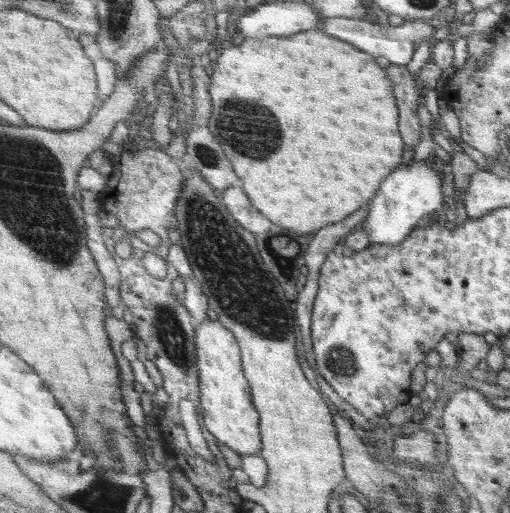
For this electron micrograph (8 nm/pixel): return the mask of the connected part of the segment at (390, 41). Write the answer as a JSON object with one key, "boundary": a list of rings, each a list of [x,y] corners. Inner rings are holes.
{"boundary":[[[323,16],[321,23],[319,23],[319,29],[316,30],[330,34],[332,37],[342,41],[350,42],[352,46],[366,50],[366,53],[370,53],[372,56],[386,57],[392,64],[403,68],[412,59],[413,52],[415,51],[412,45],[424,40],[430,41],[430,37],[435,35],[434,27],[423,20],[405,20],[402,25],[383,26],[376,23],[375,20],[359,20],[342,16],[328,18]]]}

